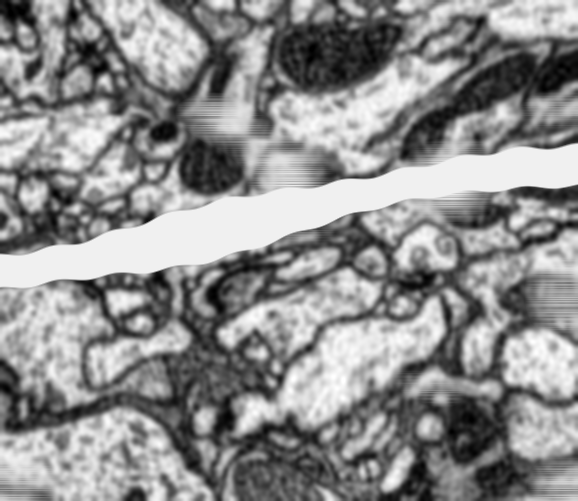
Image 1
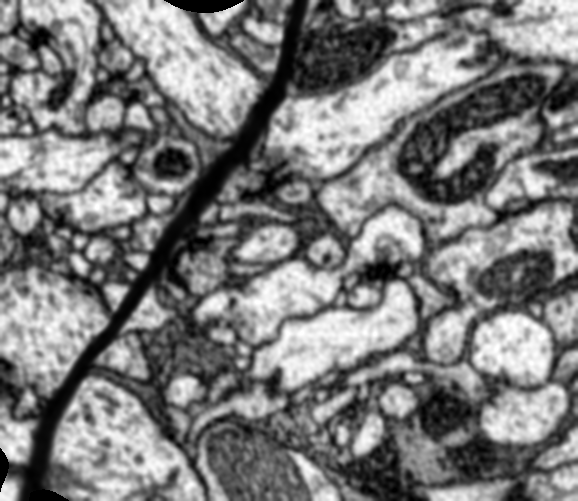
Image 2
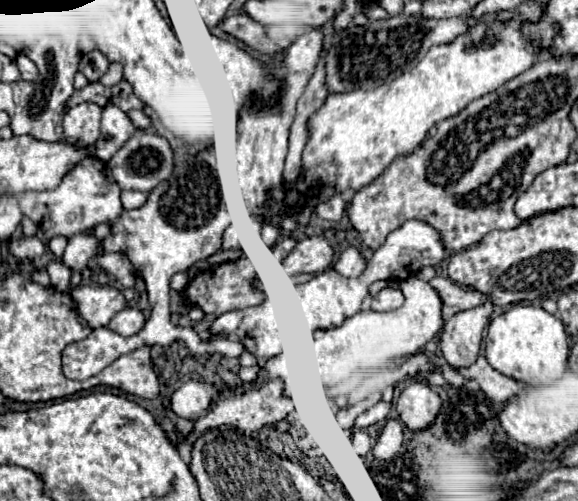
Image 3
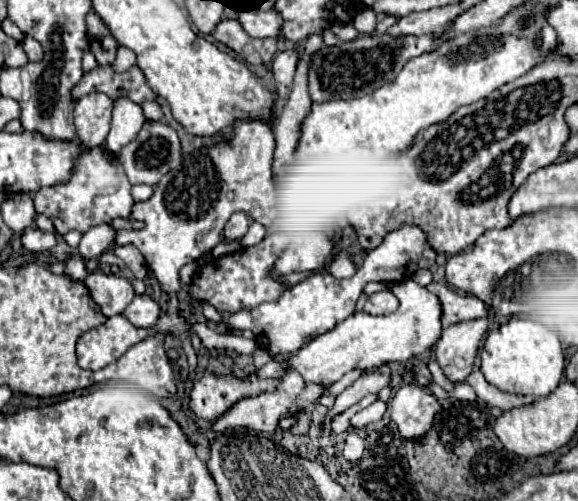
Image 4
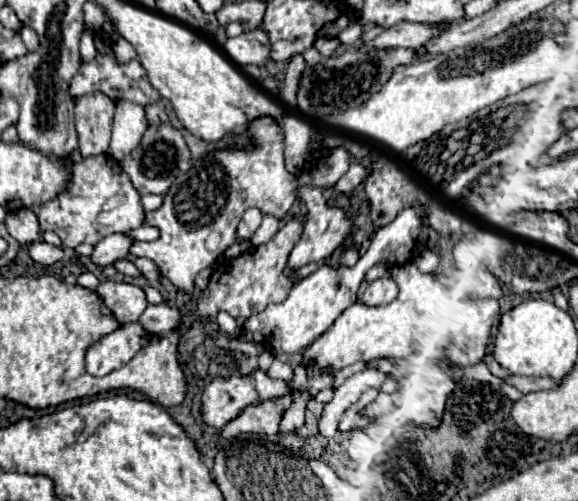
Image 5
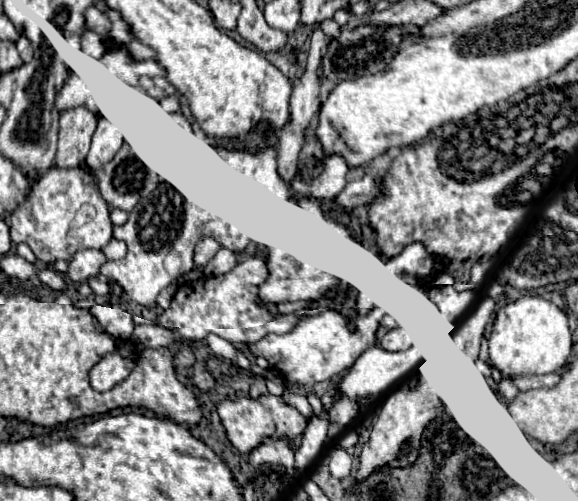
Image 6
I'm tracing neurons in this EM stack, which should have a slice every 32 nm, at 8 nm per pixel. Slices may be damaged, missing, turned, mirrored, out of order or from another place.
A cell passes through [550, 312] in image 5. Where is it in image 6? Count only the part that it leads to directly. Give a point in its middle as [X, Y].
[531, 336]

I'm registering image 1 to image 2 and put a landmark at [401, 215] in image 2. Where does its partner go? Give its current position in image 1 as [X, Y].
[435, 233]

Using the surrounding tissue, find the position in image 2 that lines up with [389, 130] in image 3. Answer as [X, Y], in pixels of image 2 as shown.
[355, 126]

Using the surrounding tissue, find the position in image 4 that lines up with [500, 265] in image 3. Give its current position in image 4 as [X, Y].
[495, 271]

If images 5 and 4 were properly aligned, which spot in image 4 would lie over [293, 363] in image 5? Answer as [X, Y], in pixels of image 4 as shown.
[291, 363]

